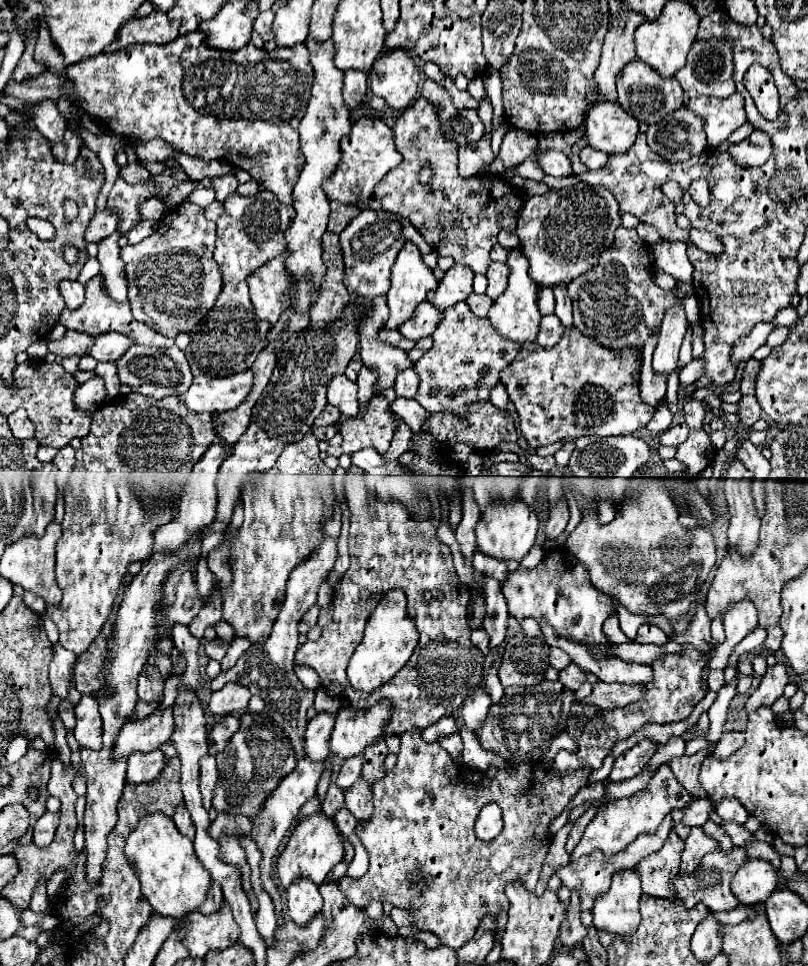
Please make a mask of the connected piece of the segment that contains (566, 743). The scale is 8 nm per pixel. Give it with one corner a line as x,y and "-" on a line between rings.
565,731
551,743
551,747
549,747
549,751
547,751
547,757
549,757
549,759
555,757
561,749
567,749
567,753
575,753
575,751
577,751
577,743
575,743

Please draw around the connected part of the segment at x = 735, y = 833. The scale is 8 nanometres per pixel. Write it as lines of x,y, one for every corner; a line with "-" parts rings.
721,823
719,825
733,841
733,845
745,845
749,841
753,841
753,835
743,827
743,825
735,825
735,823

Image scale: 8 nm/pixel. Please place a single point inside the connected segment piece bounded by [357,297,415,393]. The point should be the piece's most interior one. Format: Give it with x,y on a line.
389,361

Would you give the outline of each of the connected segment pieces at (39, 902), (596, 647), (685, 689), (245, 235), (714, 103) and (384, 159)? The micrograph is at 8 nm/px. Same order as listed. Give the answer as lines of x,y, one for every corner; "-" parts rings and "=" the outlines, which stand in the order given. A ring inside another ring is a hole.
37,885
29,909
35,911
35,913
45,913
47,907
49,907
49,897
47,897
47,891
45,891
45,885
=
553,549
545,555
539,567
519,569
509,575
509,581
503,585
503,595
509,605
509,615
517,621
531,617
535,621
547,621
563,639
573,639
579,643
591,645
591,655
597,659
609,657
605,653
609,641
605,639
601,627
609,617
613,599
605,593
599,593
589,583
585,565
575,561
575,557
565,549
=
683,645
681,653
659,657
653,663
649,663
649,667
653,669
653,679
643,685
645,695
639,701
621,709
603,711
583,723
583,733
579,737
579,751
577,751
579,761
585,761
585,765
599,769
605,757
609,755
609,751
613,749
615,741
627,739
647,723
685,721
691,715
693,707
707,695
707,689
703,683
703,669
707,667
707,659
693,645
=
259,191
253,197
233,193
223,207
223,215
215,221
217,241
213,253
213,259
223,275
223,291
219,293
213,309
209,309
207,317
189,331
191,341
185,349
191,371
207,377
229,377
247,371
265,349
271,323
257,325
259,321
249,299
247,277
287,249
283,233
295,219
295,209
291,209
291,205
279,205
279,201
275,201
275,197
267,191
=
733,93
727,99
695,97
689,99
687,105
693,109
693,113
699,113
699,117
705,119
707,143
711,147
719,147
735,129
747,123
743,97
739,93
=
367,115
359,119
351,133
341,139
341,161
331,177
323,181
323,191
329,199
341,201
345,205
357,205
367,203
373,197
375,185
383,179
383,175
391,169
395,169
401,163
401,155
395,149
393,129
385,125
381,119
375,119
373,115

